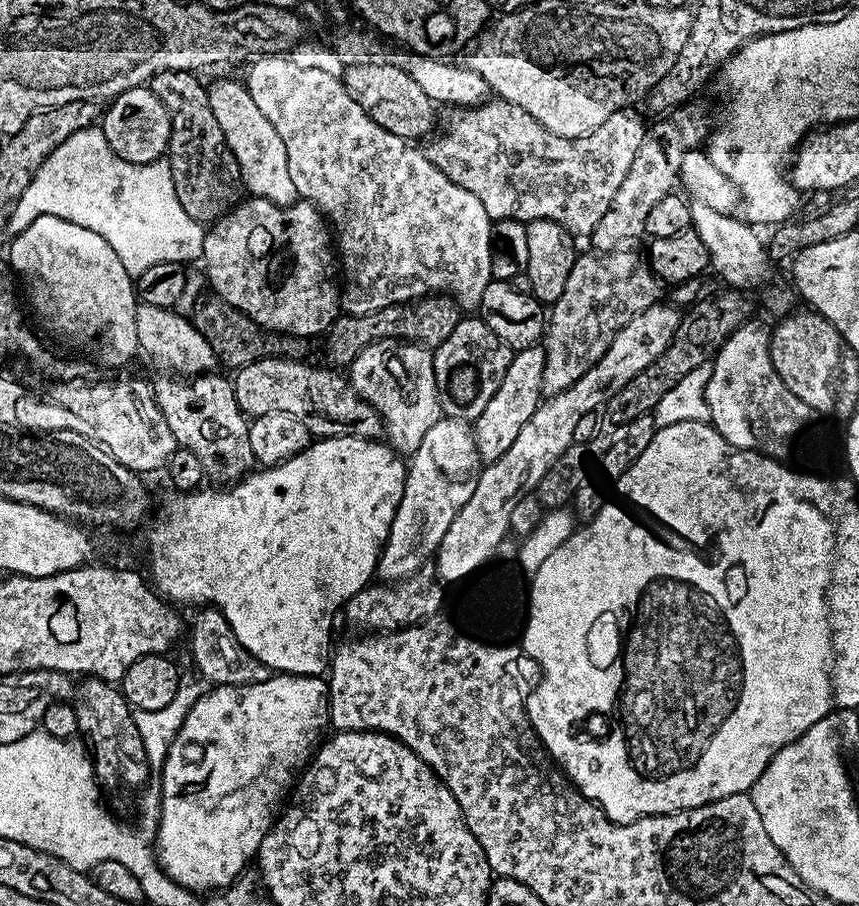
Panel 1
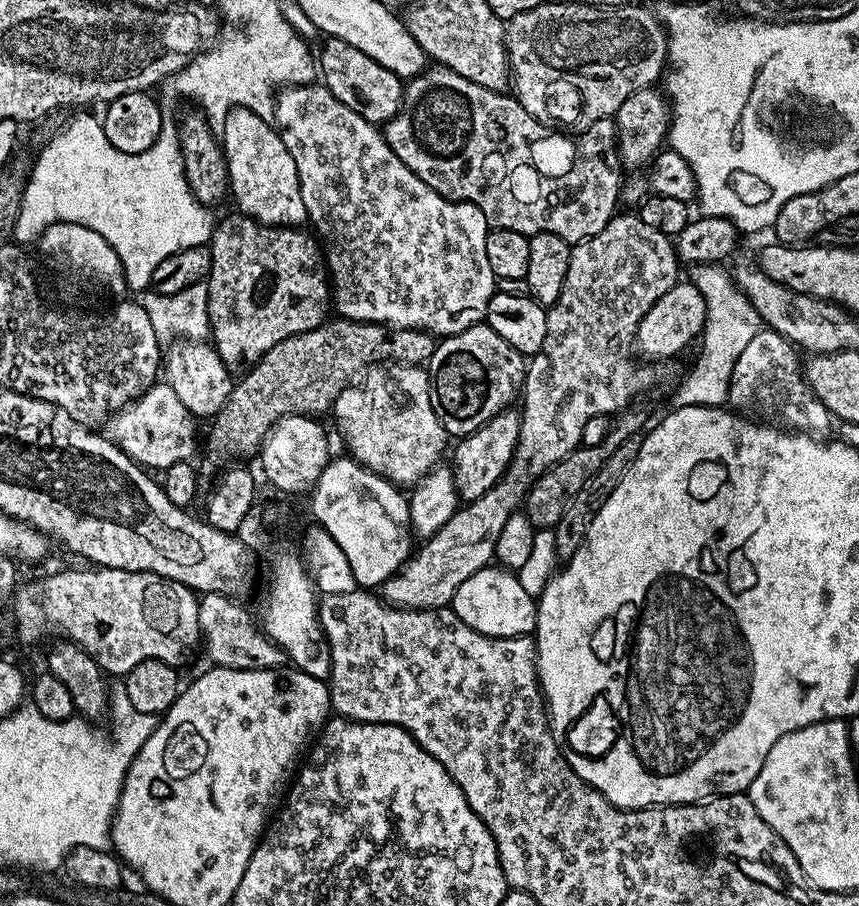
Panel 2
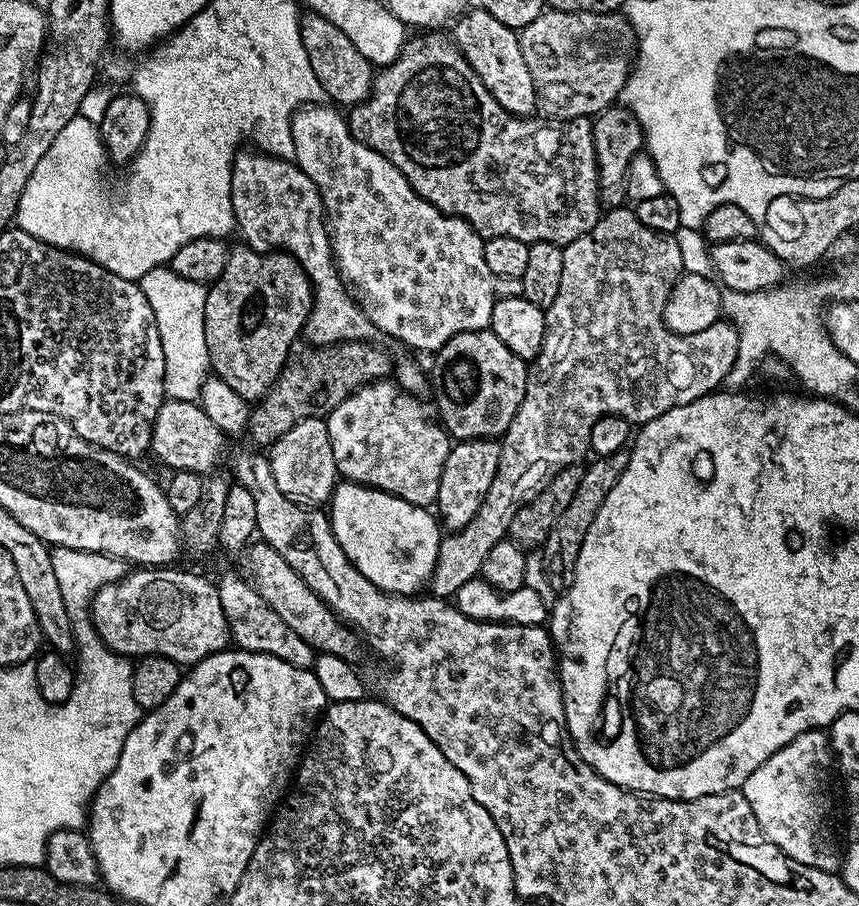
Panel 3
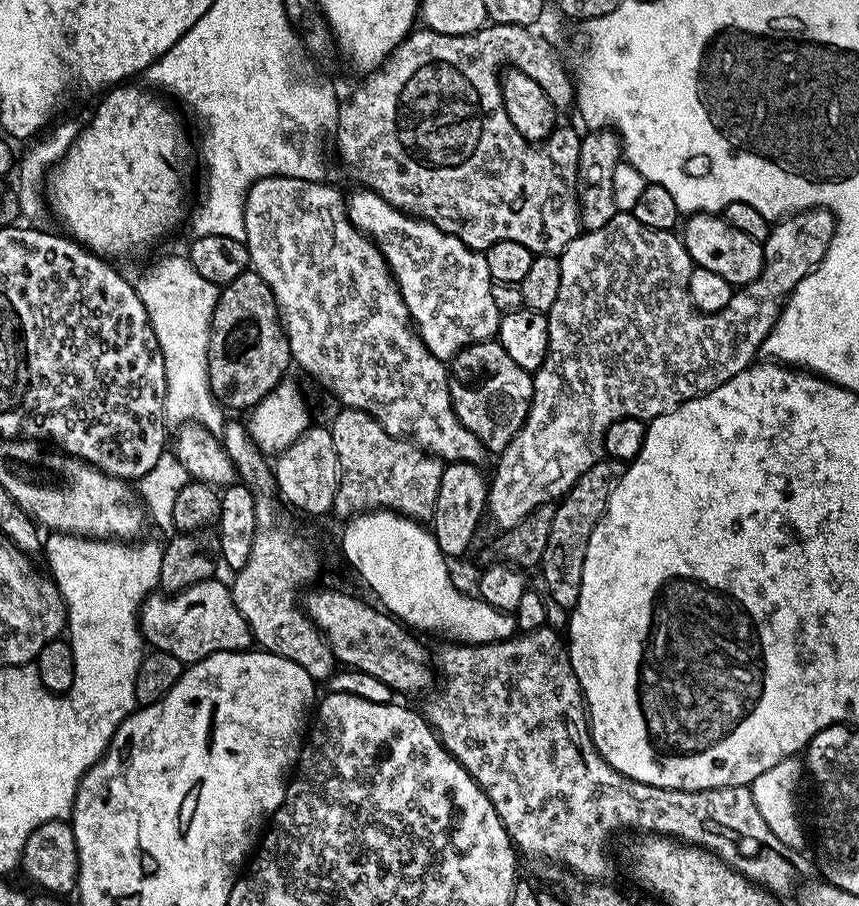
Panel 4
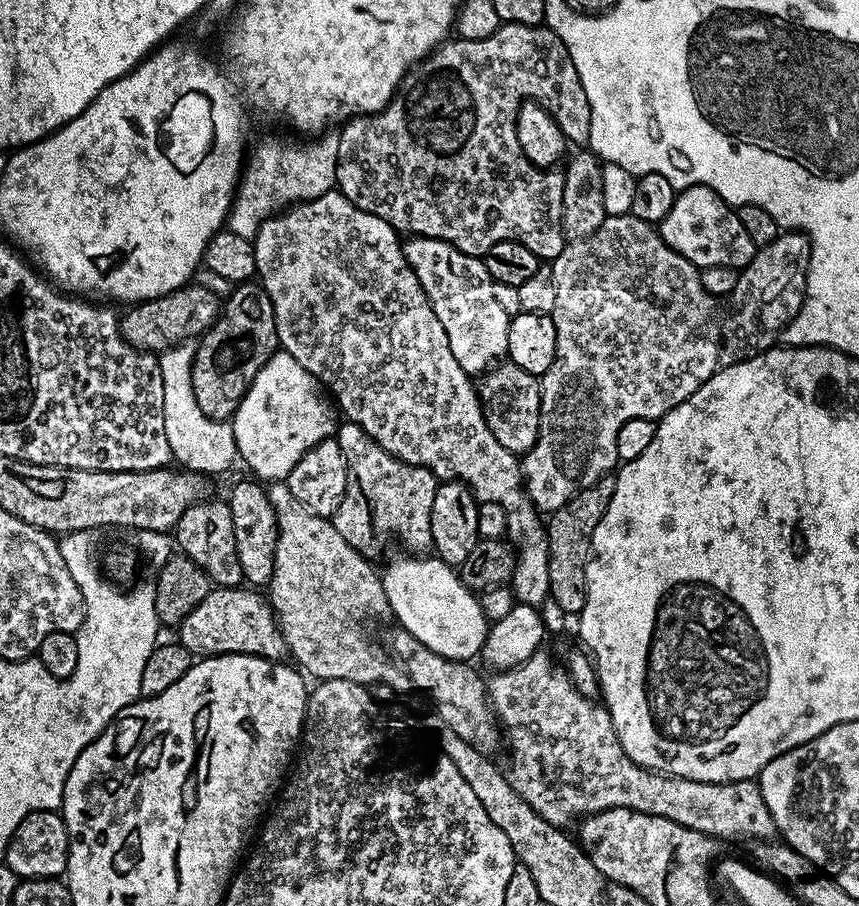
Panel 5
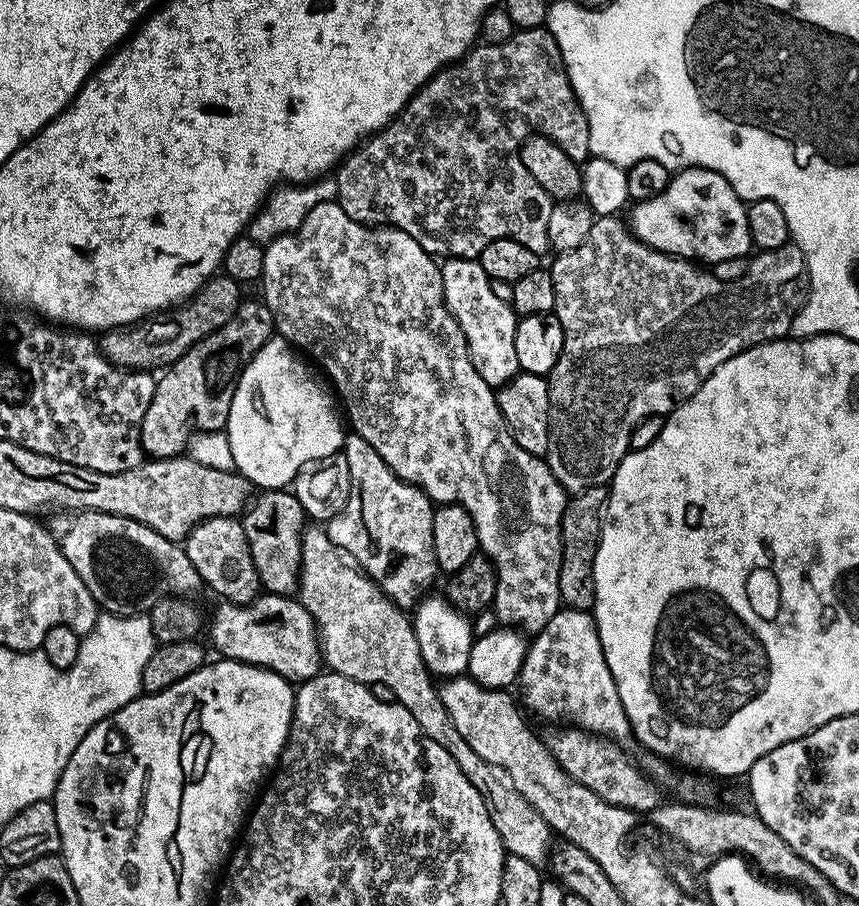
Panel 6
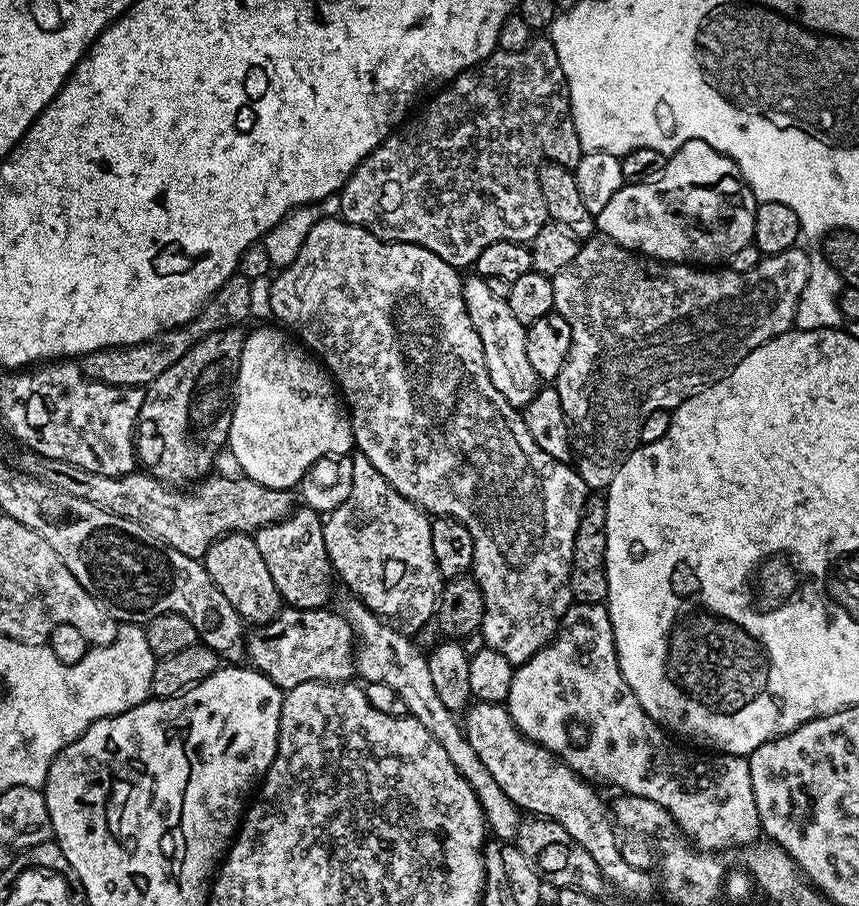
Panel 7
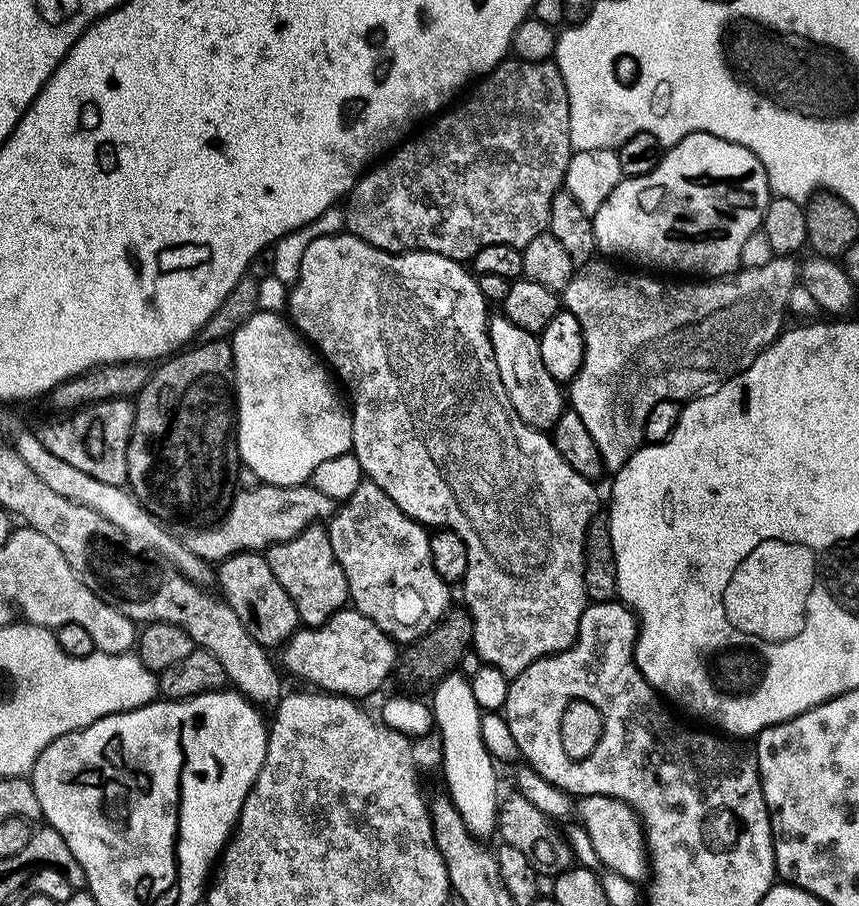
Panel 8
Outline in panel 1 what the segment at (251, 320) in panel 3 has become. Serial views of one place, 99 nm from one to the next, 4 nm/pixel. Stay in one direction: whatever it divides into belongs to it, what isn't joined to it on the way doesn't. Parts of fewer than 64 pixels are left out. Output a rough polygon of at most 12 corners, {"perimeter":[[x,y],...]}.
{"perimeter":[[244,198],[205,231],[219,299],[277,334],[341,315],[314,205]]}

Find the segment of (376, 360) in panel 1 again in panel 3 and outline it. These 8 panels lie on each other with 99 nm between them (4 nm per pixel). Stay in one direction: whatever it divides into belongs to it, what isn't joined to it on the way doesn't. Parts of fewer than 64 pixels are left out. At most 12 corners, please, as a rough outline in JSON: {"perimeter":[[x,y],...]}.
{"perimeter":[[364,384],[326,417],[345,481],[431,509],[453,441]]}

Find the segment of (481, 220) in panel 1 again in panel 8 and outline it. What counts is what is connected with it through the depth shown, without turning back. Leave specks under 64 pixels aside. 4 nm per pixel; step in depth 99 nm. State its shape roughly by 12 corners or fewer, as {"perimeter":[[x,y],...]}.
{"perimeter":[[502,314],[488,337],[522,422],[548,430],[566,411],[537,333]]}

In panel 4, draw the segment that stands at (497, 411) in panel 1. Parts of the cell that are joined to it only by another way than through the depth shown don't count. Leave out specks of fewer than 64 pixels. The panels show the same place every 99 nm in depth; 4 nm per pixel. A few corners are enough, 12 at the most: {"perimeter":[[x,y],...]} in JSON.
{"perimeter":[[444,464],[430,521],[441,552],[460,556],[488,506],[479,464]]}

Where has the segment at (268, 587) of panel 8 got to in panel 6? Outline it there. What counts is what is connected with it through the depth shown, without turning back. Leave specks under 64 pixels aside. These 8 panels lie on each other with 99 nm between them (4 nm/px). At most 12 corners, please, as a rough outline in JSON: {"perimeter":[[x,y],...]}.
{"perimeter":[[212,516],[182,541],[201,581],[230,604],[262,585],[243,523]]}

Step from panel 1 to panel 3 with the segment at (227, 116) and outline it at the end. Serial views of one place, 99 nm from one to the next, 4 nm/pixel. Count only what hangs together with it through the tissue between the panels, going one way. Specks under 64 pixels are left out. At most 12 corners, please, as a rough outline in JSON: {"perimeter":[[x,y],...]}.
{"perimeter":[[237,151],[243,243],[283,250],[312,284],[303,330],[323,346],[372,323],[337,273],[324,204],[292,160]]}

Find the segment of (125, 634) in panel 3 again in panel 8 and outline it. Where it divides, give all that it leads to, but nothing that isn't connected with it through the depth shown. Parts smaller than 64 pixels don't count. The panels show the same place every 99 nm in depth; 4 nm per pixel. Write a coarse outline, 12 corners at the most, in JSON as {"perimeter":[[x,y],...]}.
{"perimeter":[[345,606],[279,649],[287,675],[337,696],[378,691],[398,644]]}

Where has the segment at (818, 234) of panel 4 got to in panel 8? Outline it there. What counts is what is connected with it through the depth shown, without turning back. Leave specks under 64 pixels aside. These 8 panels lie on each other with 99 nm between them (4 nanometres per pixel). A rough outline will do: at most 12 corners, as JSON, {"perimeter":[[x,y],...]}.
{"perimeter":[[593,258],[562,304],[605,469],[780,335],[798,264],[671,284]]}

